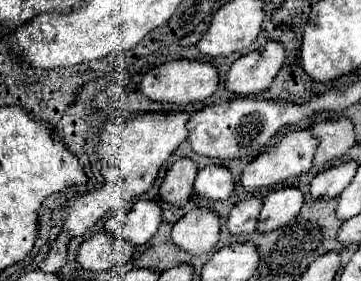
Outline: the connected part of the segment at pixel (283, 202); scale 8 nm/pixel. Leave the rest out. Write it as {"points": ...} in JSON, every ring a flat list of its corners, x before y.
{"points":[[284,187,270,191,264,197,264,205,258,217,258,233,272,233,292,221,304,203,304,193,296,187]]}

